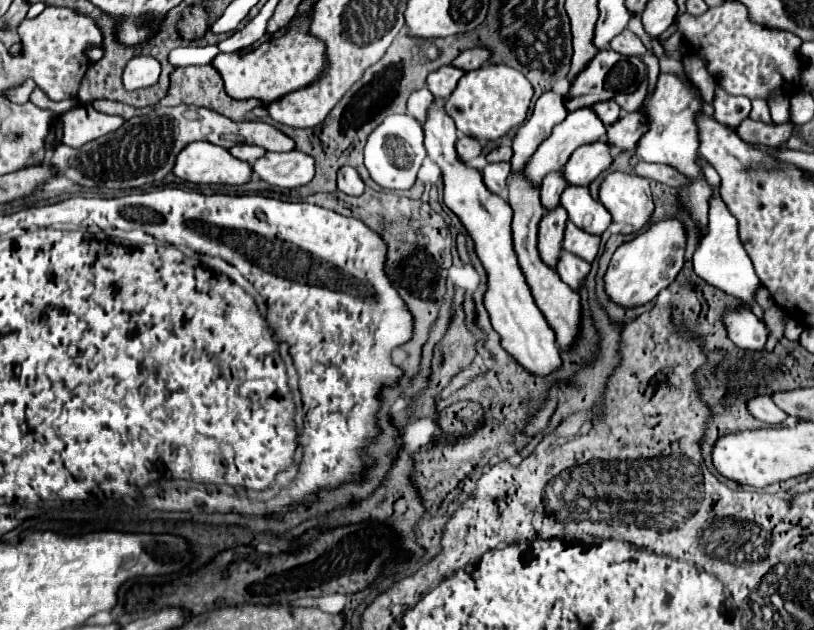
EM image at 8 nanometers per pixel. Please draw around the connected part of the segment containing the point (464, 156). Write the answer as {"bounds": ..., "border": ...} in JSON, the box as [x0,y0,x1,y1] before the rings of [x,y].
{"bounds":[456,136,482,162],"border":[[[462,136],[456,142],[456,154],[460,156],[462,162],[468,162],[472,158],[476,158],[482,152],[482,144],[478,144],[478,140],[470,138],[470,136]]]}

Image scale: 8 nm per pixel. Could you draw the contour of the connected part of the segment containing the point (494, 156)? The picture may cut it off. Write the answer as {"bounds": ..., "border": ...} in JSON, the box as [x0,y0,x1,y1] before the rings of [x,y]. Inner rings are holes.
{"bounds":[486,146,512,162],"border":[[[498,146],[486,156],[488,162],[510,162],[510,158],[512,158],[512,148],[510,146]]]}

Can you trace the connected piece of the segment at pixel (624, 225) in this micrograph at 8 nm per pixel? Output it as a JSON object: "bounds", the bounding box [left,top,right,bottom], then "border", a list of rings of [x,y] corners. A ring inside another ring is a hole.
{"bounds":[600,174,654,234],"border":[[[608,174],[600,188],[600,202],[612,214],[612,222],[620,224],[622,234],[644,230],[654,212],[650,182],[636,174]]]}

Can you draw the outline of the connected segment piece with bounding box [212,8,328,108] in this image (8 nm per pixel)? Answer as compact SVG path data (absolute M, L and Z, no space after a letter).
M312 8L294 18L294 22L288 26L286 34L282 34L276 40L268 40L260 44L254 52L238 56L238 54L218 54L212 62L212 66L220 72L226 94L234 100L260 100L264 108L280 100L282 96L296 92L300 88L306 88L322 78L322 72L328 68L328 56L326 56L326 44L310 34L310 18Z

